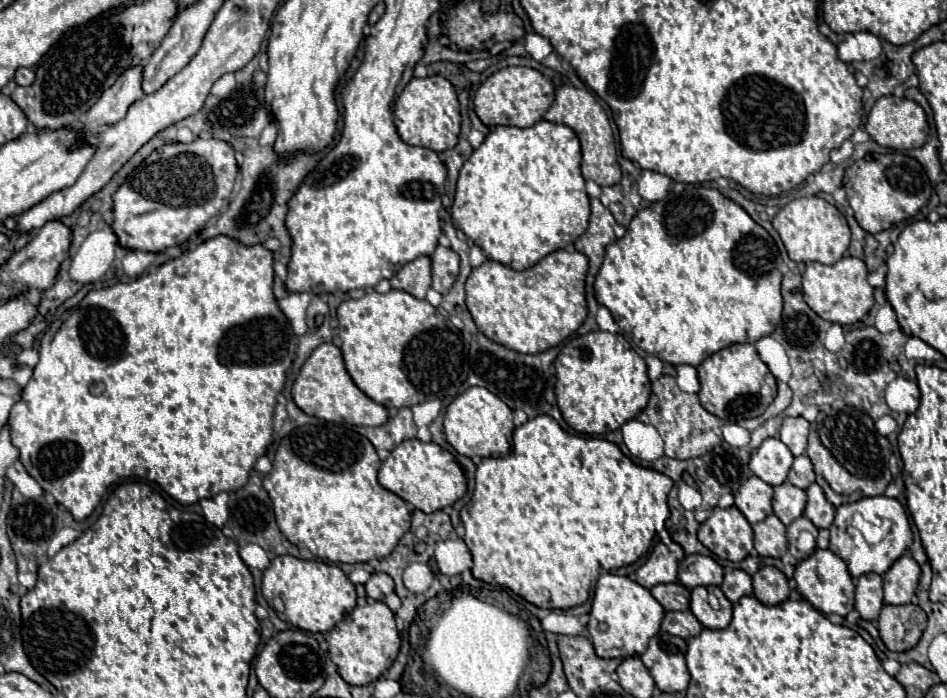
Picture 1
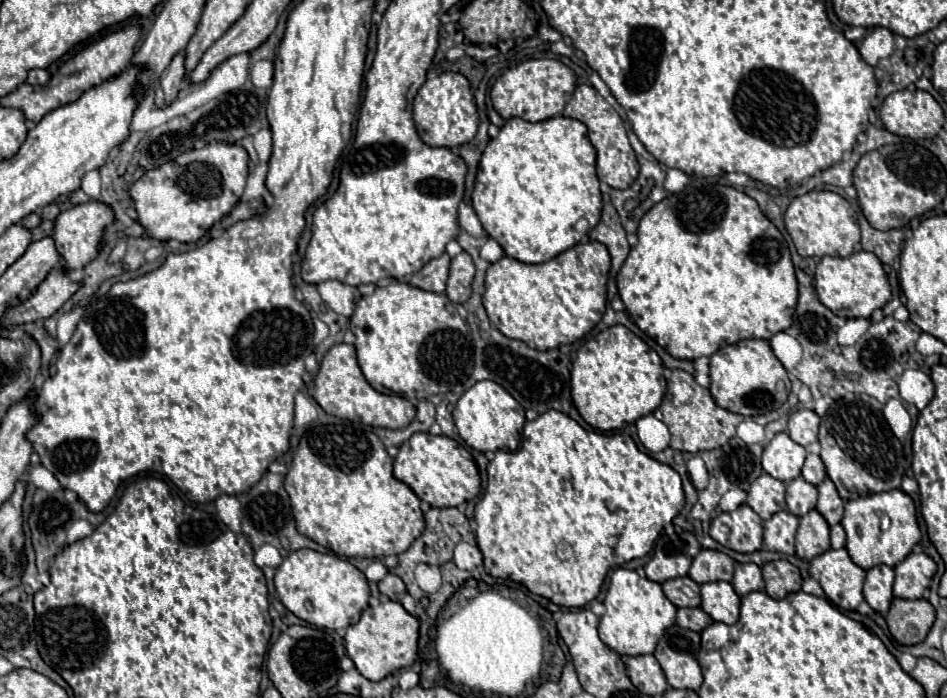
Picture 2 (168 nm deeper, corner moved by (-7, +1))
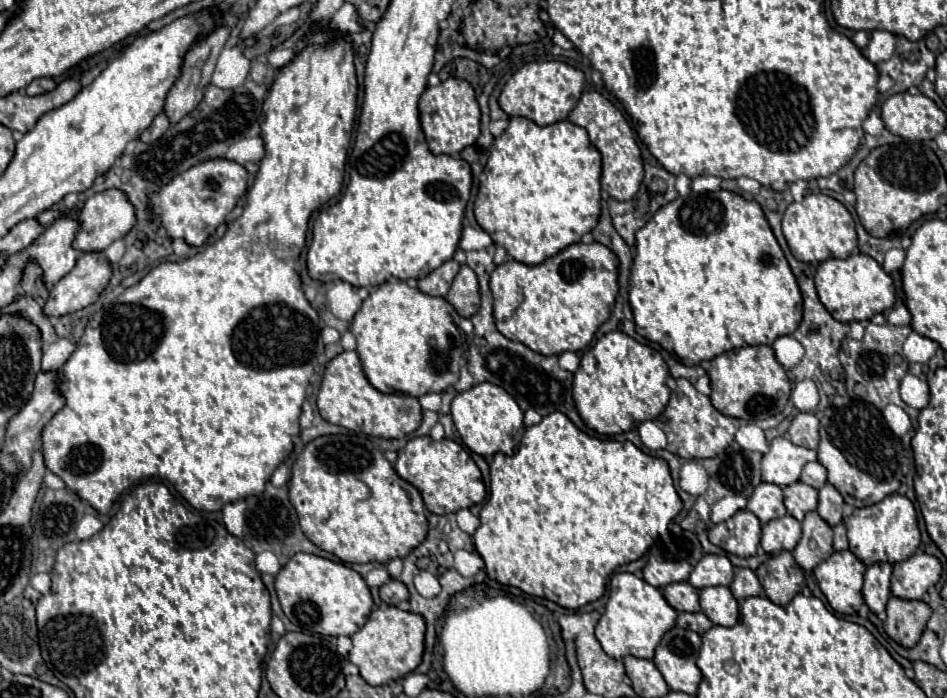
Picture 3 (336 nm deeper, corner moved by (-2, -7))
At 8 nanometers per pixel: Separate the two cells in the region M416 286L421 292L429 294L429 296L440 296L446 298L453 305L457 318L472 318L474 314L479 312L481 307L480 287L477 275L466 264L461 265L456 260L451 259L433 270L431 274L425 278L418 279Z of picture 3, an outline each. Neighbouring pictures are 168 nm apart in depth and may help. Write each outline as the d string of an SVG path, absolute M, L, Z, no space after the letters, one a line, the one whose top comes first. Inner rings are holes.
M451 259L441 264L439 268L433 270L433 272L425 276L425 278L418 279L416 286L419 287L421 292L425 292L425 294L429 294L429 296L446 298L451 288L451 283L453 283L453 279L455 279L455 276L459 273L460 267L461 264L459 262Z
M466 264L461 265L453 279L446 300L453 305L457 318L472 318L481 307L480 287L477 275Z

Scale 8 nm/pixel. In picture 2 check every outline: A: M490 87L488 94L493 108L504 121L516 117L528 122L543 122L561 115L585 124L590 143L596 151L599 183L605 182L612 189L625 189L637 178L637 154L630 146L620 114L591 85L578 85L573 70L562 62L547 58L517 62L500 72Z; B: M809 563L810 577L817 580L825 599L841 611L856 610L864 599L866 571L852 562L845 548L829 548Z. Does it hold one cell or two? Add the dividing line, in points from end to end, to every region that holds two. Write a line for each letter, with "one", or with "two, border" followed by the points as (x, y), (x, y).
A: two, border (577, 84), (565, 103), (561, 115)
B: one

